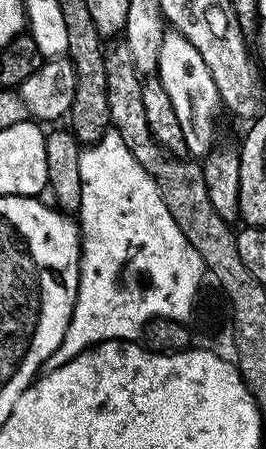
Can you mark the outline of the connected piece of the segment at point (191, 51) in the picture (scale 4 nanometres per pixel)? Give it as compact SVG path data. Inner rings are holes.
M175 32L165 33L158 52L156 74L166 88L166 96L170 96L170 104L174 104L174 113L178 115L178 125L182 128L182 140L186 140L188 154L200 160L213 153L216 117L222 114L222 103L218 84L214 84L214 76L210 76L210 68L206 68L206 60L202 60L198 48L194 48L186 36Z

